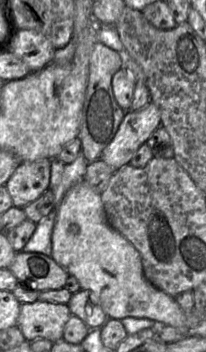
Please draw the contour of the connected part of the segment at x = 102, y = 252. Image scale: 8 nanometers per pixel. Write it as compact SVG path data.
M85 180L72 186L61 203L52 232L51 257L70 276L74 276L78 280L81 289L90 293L91 300L101 306L108 318L118 320L126 317L151 319L159 325L175 327L185 336L190 336L185 311L177 303L175 297L158 289L146 278L138 250L109 224L101 194L91 188Z

